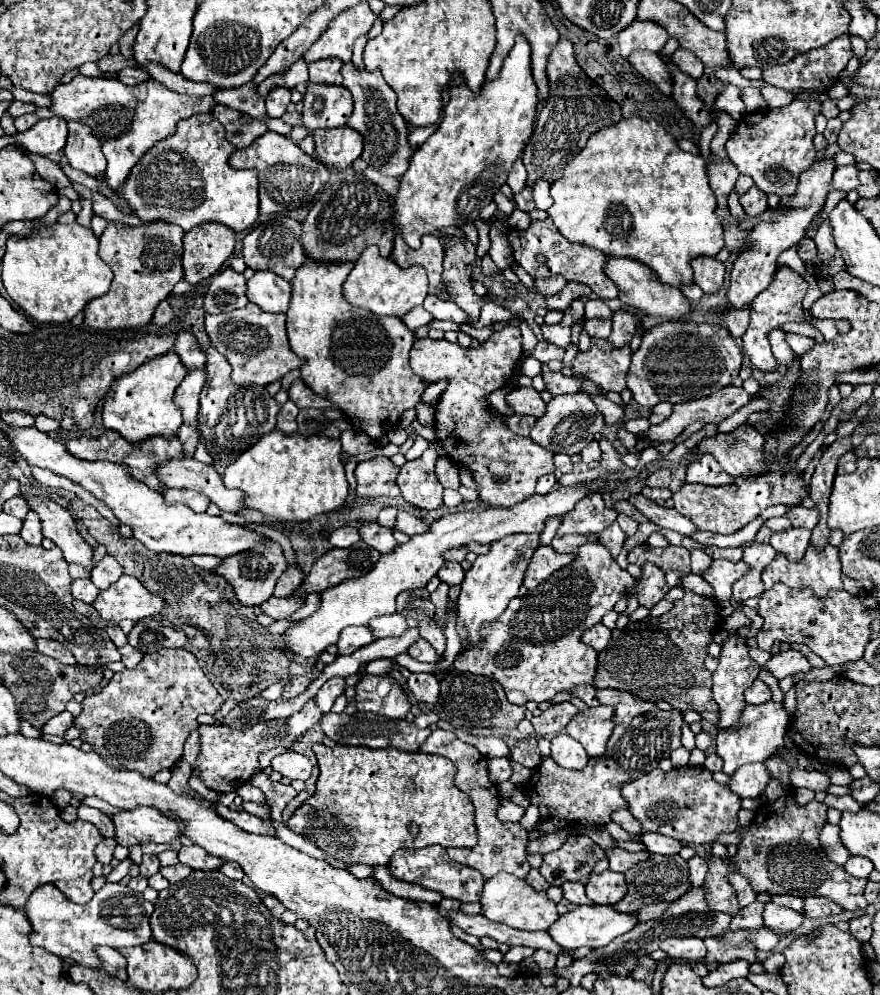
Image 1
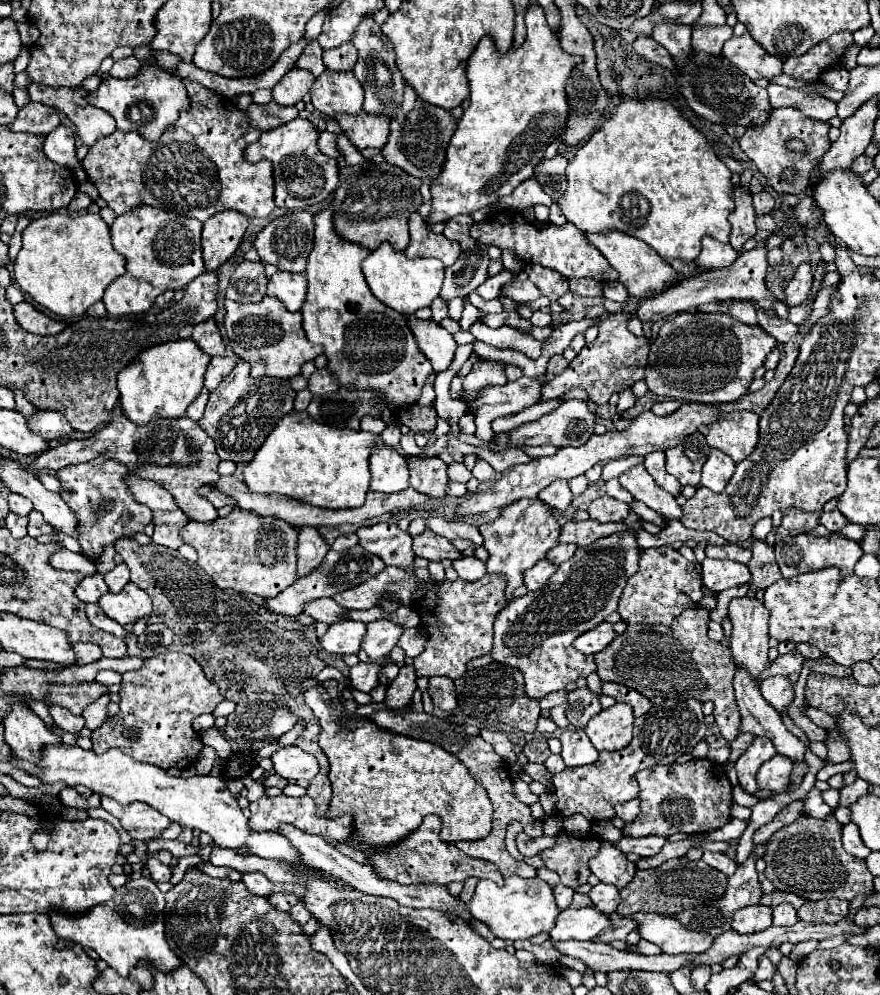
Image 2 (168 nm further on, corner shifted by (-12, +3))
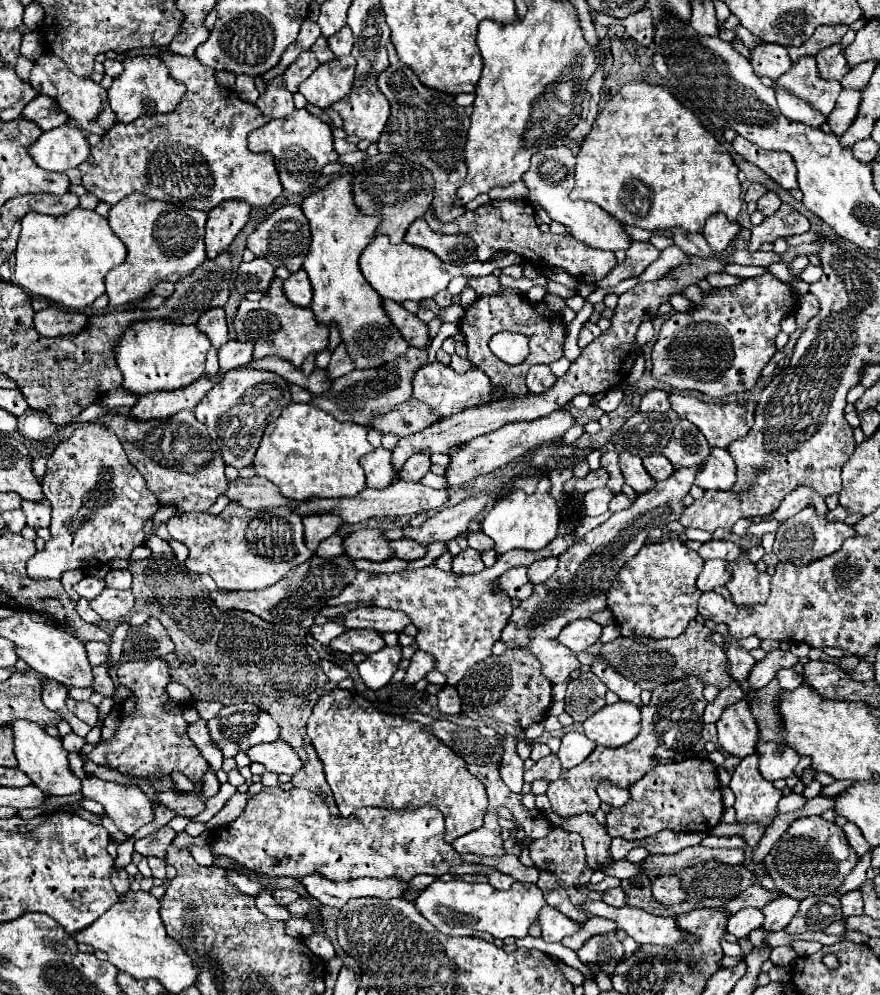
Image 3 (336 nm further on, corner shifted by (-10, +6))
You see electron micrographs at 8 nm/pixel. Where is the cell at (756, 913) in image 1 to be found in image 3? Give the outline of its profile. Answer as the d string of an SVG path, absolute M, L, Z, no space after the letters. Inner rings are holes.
M744 908L728 918L728 932L736 938L748 936L752 930L760 928L764 922L764 914L756 908Z

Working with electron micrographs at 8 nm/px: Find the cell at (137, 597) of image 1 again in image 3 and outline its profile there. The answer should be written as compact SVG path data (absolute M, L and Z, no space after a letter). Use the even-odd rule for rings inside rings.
M104 588L100 596L90 600L92 610L106 622L118 622L132 612L134 596L130 590L112 590Z

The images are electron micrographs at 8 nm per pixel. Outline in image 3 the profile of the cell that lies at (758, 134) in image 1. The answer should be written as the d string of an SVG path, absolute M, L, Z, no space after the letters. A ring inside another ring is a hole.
M736 136L736 140L732 142L734 150L744 156L744 160L748 160L750 164L758 166L760 170L764 170L774 182L778 182L784 190L792 190L798 188L798 180L796 180L796 166L794 160L788 152L774 152L774 150L762 150L760 146L748 142L742 136Z

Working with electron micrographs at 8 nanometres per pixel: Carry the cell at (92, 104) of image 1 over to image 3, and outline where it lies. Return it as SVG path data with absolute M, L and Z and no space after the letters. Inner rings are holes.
M134 56L124 60L124 72L114 78L112 88L108 90L108 100L118 122L132 122L146 114L170 114L180 104L184 92L184 84L170 76L164 60L158 56Z

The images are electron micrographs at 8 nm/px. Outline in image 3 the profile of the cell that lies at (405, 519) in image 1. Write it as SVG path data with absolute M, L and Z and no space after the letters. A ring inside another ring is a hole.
M472 532L472 534L468 534L468 544L470 544L470 548L474 548L478 552L494 550L492 548L492 538L488 538L484 532Z

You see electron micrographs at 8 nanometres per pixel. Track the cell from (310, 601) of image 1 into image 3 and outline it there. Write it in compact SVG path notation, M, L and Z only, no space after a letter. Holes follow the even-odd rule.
M566 534L554 538L552 544L548 544L548 548L542 548L540 552L506 552L498 556L498 562L492 568L484 568L478 574L458 576L454 572L438 570L436 566L378 576L372 576L370 572L358 572L352 584L348 584L340 592L340 596L330 598L326 606L372 602L380 608L406 612L412 624L418 628L418 648L432 654L436 658L436 668L446 674L450 686L456 686L468 672L468 668L492 654L492 646L496 640L500 640L500 632L504 630L504 626L508 624L508 616L512 614L512 602L506 594L500 594L496 590L496 578L500 578L510 568L530 566L534 560L540 560L544 556L560 556L572 544L572 534Z

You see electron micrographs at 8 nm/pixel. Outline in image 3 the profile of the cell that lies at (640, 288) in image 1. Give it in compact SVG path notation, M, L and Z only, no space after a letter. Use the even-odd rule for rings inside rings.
M550 146L546 150L540 150L532 156L532 166L530 170L522 176L522 182L528 186L528 200L534 206L540 206L546 210L546 214L568 226L570 234L586 244L590 244L592 248L600 248L600 250L628 250L630 248L630 236L624 232L622 224L616 222L608 212L600 210L598 204L586 202L586 200L572 200L570 198L570 190L574 188L574 152L568 146Z

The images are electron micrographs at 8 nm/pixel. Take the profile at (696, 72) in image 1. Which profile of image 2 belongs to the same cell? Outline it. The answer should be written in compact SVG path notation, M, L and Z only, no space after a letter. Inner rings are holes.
M700 27L692 31L692 49L708 55L718 55L726 39L732 37L732 27Z

